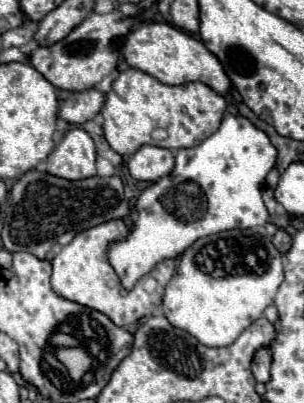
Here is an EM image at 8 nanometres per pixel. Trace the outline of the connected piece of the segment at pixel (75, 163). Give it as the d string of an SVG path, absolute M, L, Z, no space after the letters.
M79 127L67 131L63 141L47 157L47 173L69 181L95 177L95 143Z

